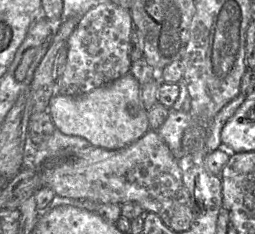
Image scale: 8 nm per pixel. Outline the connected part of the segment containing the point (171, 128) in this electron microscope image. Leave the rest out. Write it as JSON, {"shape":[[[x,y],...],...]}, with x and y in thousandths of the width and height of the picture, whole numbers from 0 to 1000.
{"shape":[[[733,410],[710,470],[663,462],[655,509],[612,556],[690,679],[706,671],[710,598],[745,509],[745,466],[749,423],[745,410]]]}

